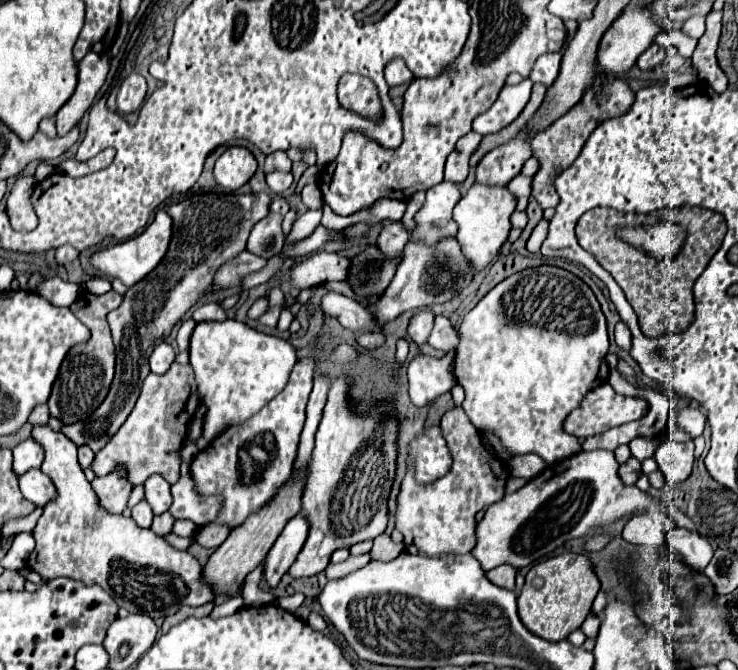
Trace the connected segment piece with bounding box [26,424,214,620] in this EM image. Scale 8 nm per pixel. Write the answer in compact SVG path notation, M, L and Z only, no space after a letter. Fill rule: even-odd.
M46 424L32 428L32 440L36 440L44 448L42 472L52 478L58 496L44 508L34 528L36 548L26 560L26 566L30 570L38 572L44 582L58 576L68 576L72 580L82 580L84 584L100 584L120 608L126 608L130 614L146 614L154 620L166 618L182 606L204 606L214 600L212 588L202 582L202 566L190 552L176 550L150 528L142 530L134 524L132 518L108 514L98 506L98 498L78 464L76 444L72 444L72 440L68 440L62 432L50 430L50 426Z

